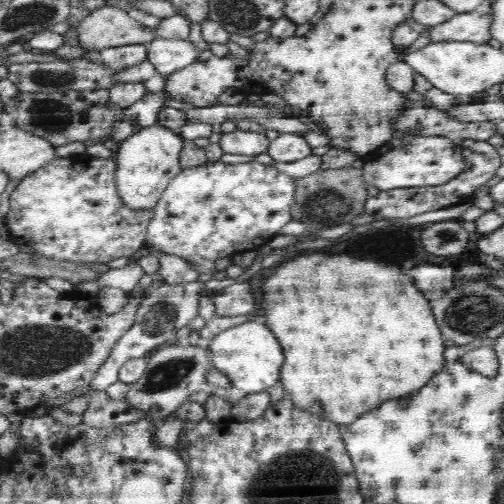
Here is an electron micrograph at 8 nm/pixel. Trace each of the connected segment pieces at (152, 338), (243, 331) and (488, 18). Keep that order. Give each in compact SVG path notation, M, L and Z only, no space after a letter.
M200 281L187 282L186 284L168 285L160 288L149 288L150 294L145 297L135 316L136 322L128 328L128 332L116 342L110 356L104 361L97 371L92 382L88 383L91 390L106 390L110 384L119 380L121 367L132 358L148 357L161 345L174 343L174 334L179 328L184 328L190 320L198 316L200 296L204 292L204 283Z
M252 318L248 322L242 322L203 343L208 349L207 355L210 355L211 367L226 374L231 386L242 389L247 395L266 391L280 382L284 351L275 333L264 324L262 318Z
M462 12L450 20L432 26L429 32L431 42L477 42L488 44L492 40L492 15L482 12Z

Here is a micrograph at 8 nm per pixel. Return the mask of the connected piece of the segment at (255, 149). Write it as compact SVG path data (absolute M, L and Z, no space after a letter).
M236 129L231 133L220 133L219 145L226 154L258 156L269 149L270 140L264 133Z

